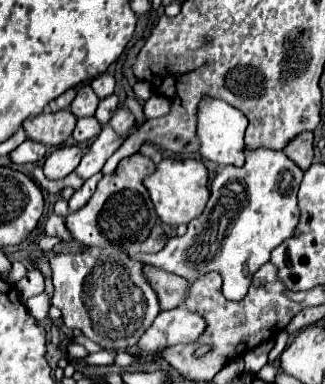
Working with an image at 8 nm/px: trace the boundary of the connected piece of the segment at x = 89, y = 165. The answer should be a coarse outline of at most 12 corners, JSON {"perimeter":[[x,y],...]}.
{"perimeter":[[111,126],[89,146],[75,170],[87,180],[121,146]]}

